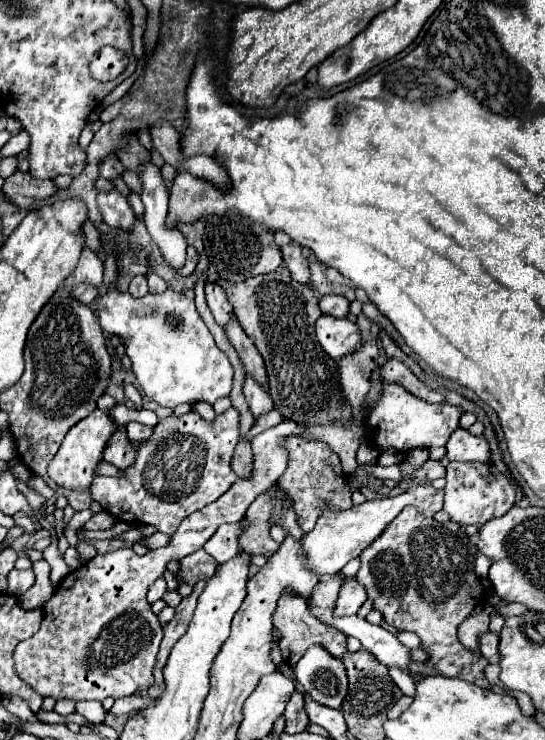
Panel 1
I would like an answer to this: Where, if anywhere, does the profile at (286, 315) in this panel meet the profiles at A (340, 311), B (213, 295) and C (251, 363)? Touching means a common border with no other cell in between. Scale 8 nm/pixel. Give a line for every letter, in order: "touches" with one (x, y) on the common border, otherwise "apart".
A: touches (319, 306)
B: touches (226, 297)
C: touches (256, 348)

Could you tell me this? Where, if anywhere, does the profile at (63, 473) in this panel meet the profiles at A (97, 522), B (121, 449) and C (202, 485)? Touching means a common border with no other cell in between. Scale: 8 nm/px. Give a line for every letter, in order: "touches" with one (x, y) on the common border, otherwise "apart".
A: apart
B: touches (106, 441)
C: touches (91, 481)

